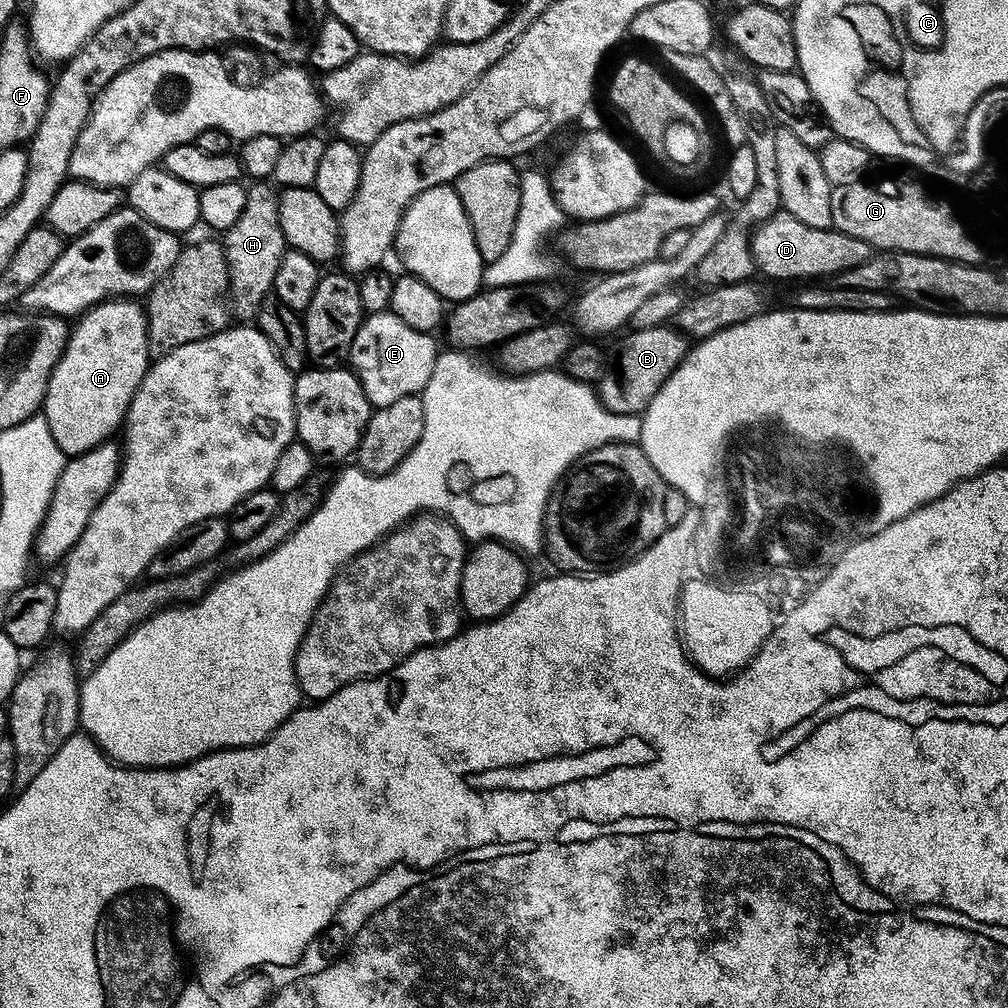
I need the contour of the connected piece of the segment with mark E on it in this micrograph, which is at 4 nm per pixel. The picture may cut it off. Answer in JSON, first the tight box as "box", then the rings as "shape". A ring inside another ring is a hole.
{"box":[348,310,438,409],"shape":[[[391,310],[373,316],[365,315],[358,326],[358,334],[354,334],[348,360],[373,409],[390,406],[390,402],[398,402],[398,398],[423,393],[430,382],[430,374],[434,374],[438,355],[438,347],[432,339],[429,333],[410,330],[410,326],[406,326],[406,322],[402,322],[402,318],[395,316]]]}

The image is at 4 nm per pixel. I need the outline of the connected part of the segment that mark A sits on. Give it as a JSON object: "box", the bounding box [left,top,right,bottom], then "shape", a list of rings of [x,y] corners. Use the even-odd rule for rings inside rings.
{"box":[42,298,150,458],"shape":[[[113,298],[105,300],[102,304],[96,304],[88,309],[75,321],[74,327],[68,333],[68,344],[64,352],[60,355],[60,360],[52,368],[50,382],[46,386],[46,394],[42,405],[42,415],[44,421],[50,426],[50,434],[54,434],[54,442],[58,442],[60,449],[64,451],[65,457],[71,458],[82,455],[86,450],[94,450],[99,444],[111,441],[112,436],[117,435],[118,429],[123,425],[124,415],[128,413],[130,402],[142,382],[142,378],[148,373],[150,363],[150,349],[148,346],[148,319],[144,317],[144,308],[141,307],[135,299],[132,298]]]}

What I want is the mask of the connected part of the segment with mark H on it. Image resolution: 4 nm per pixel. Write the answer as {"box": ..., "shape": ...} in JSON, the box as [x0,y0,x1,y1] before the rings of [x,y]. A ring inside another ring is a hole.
{"box":[222,182,286,322],"shape":[[[252,182],[247,185],[242,214],[238,214],[238,222],[234,222],[234,226],[223,233],[222,243],[228,267],[231,315],[235,319],[237,316],[240,322],[255,321],[262,298],[272,292],[274,274],[278,274],[278,262],[282,262],[286,251],[282,226],[278,226],[278,192],[271,183]]]}

